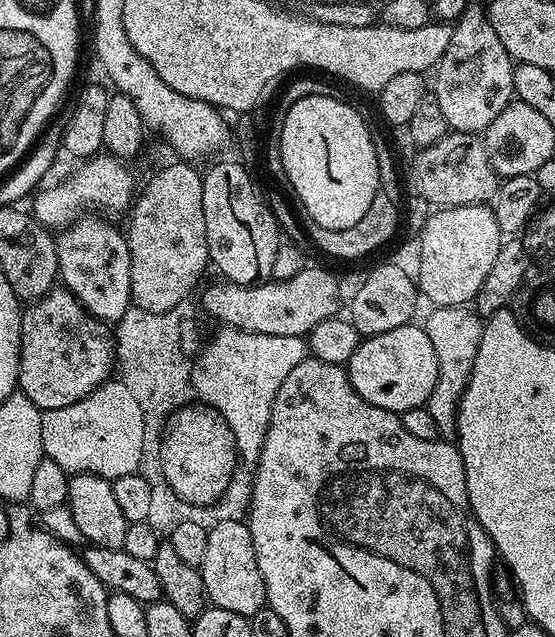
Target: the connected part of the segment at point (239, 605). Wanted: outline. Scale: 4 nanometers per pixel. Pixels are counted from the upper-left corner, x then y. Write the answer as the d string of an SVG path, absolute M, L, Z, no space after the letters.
M220 520L208 529L208 549L201 564L206 597L211 603L228 612L236 612L249 618L267 605L266 585L260 576L260 564L256 564L256 548L252 544L252 532L242 520Z

